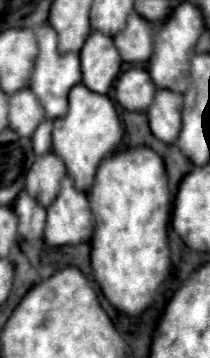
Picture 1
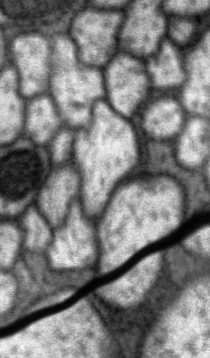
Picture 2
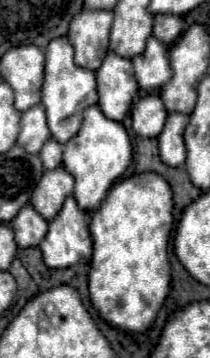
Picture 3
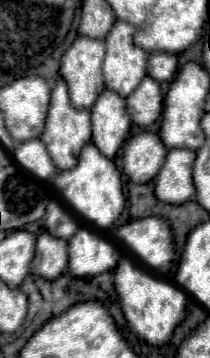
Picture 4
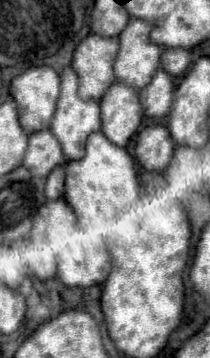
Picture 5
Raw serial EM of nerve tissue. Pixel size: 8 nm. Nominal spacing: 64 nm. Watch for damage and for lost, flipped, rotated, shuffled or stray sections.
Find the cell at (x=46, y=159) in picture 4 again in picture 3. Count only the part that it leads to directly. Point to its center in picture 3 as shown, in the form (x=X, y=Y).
(x=34, y=133)

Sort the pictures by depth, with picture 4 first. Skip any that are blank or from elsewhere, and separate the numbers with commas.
4, 5, 1, 2, 3

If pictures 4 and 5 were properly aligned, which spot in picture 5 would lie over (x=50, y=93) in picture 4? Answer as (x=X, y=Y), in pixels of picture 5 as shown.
(x=62, y=85)

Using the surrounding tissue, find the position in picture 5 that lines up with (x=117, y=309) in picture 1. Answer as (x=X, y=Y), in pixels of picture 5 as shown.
(x=123, y=352)

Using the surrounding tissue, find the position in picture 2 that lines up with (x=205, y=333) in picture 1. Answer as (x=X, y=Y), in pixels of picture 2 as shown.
(x=201, y=352)

